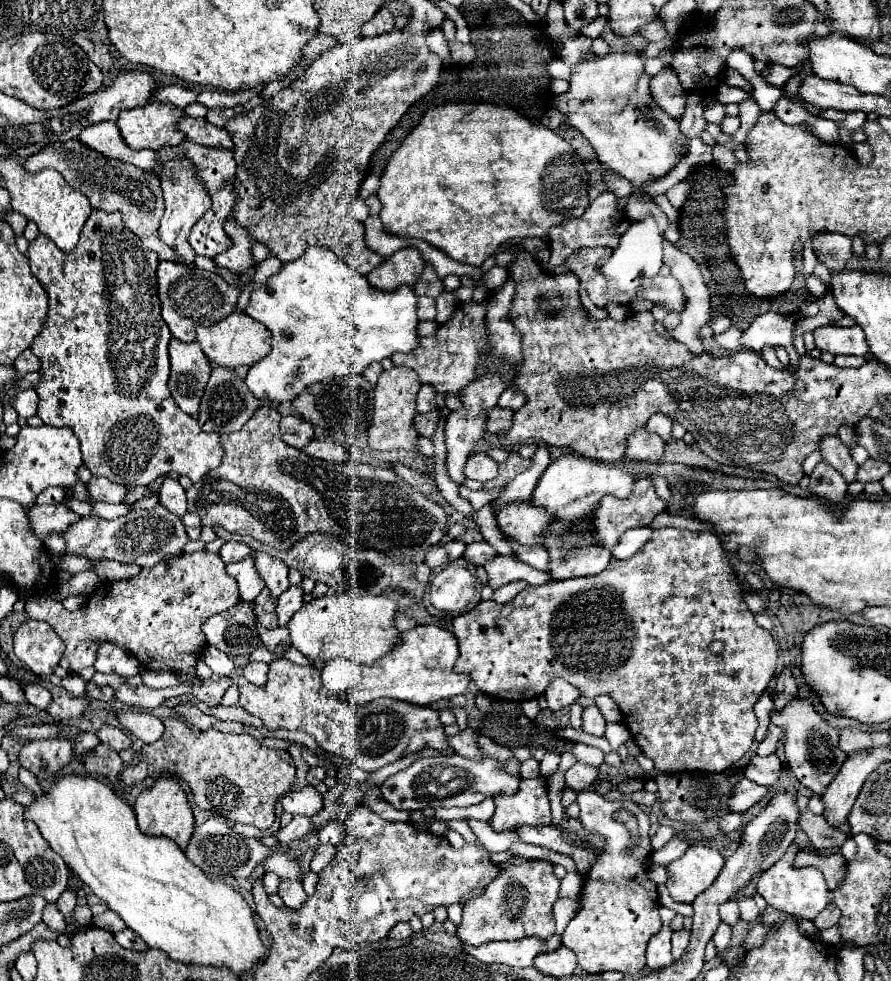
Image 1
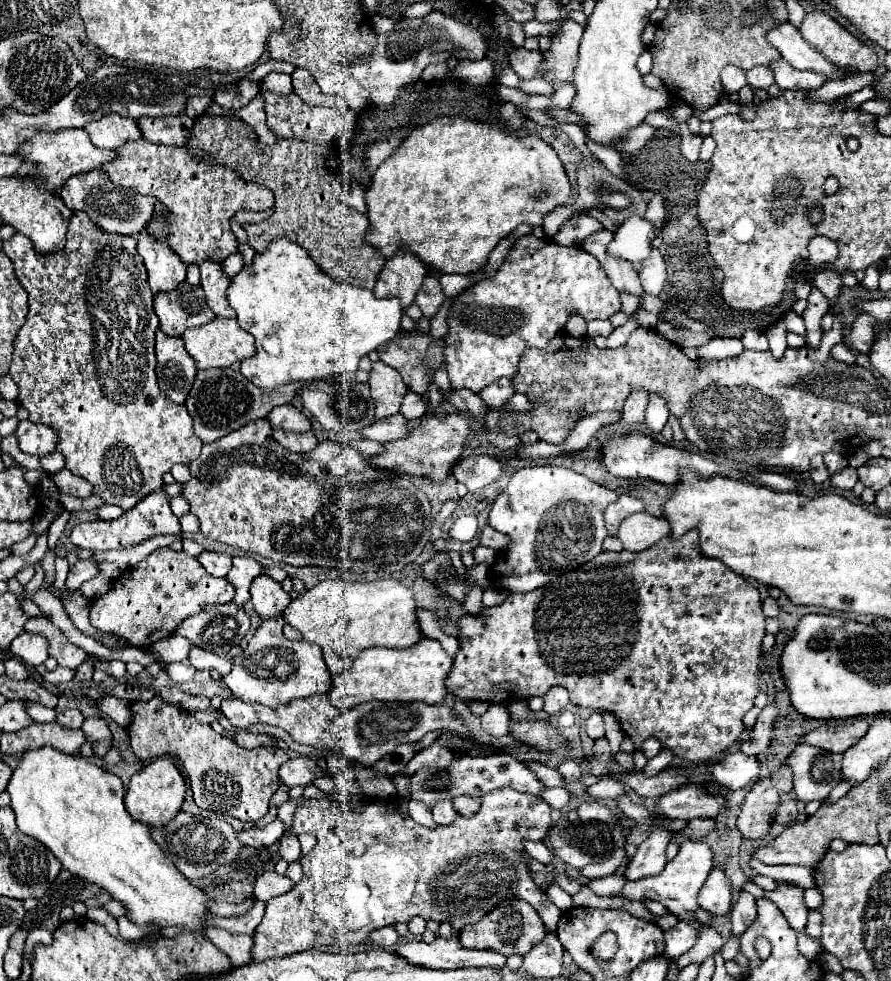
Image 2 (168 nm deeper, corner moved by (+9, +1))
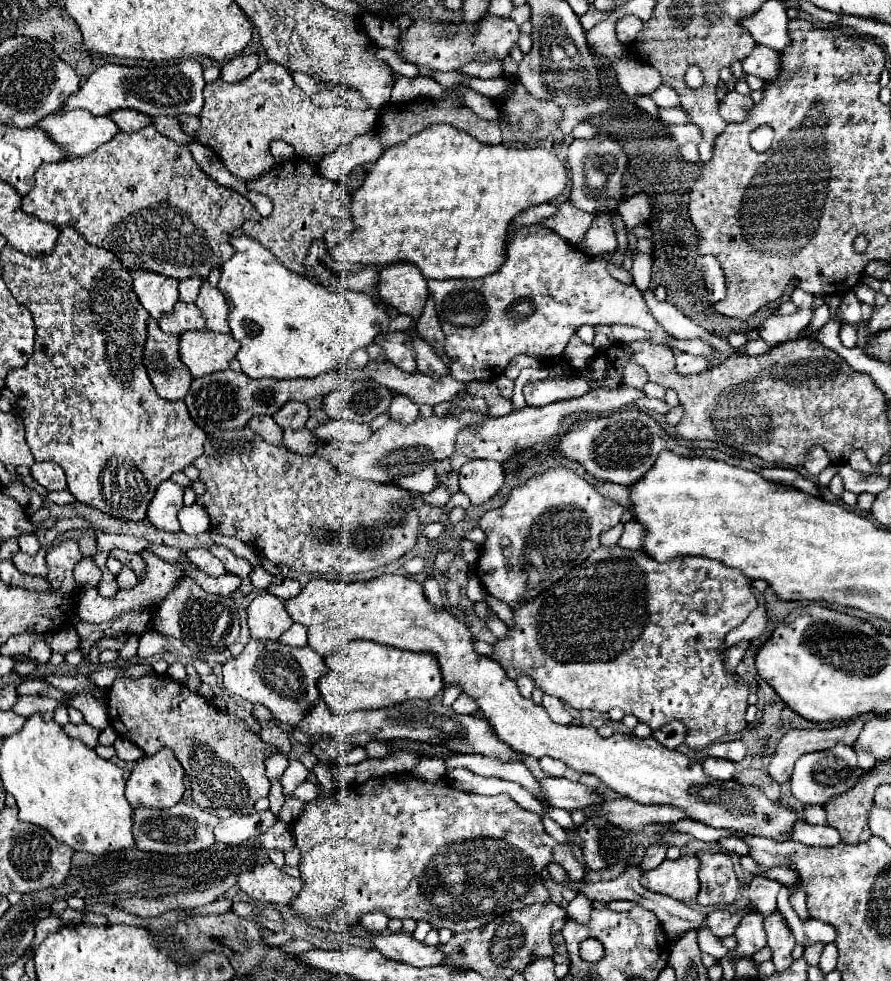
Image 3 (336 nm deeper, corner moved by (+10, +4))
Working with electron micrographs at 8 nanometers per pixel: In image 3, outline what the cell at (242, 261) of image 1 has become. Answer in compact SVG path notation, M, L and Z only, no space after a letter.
M203 281L201 293L195 299L195 305L199 307L199 311L201 311L203 319L205 319L205 329L207 331L229 333L229 325L227 325L229 305L223 299L221 291L217 291L217 287L211 287L207 281Z

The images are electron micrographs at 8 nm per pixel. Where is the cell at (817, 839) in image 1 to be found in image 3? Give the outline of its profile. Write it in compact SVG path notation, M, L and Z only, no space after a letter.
M745 769L745 771L739 771L735 773L735 777L741 785L757 785L763 789L763 793L767 793L769 799L779 799L781 795L781 789L779 785L767 775L767 771L761 771L761 769Z

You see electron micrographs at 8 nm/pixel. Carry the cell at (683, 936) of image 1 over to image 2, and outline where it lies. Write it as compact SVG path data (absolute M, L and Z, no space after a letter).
M678 922L674 928L664 930L664 956L666 958L678 958L686 950L690 950L696 942L696 930L688 922Z

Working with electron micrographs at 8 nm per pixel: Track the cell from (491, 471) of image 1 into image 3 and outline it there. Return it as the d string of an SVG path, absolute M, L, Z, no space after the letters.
M469 461L459 471L461 491L471 499L471 505L483 505L499 493L505 479L503 465L499 461Z

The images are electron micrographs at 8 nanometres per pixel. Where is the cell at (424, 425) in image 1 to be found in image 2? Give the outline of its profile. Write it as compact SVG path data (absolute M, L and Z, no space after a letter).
M396 414L396 416L390 416L386 420L380 420L380 422L370 424L368 428L362 430L362 434L368 440L392 442L392 440L400 440L400 438L408 436L410 434L410 428L408 428L408 420L402 414Z

